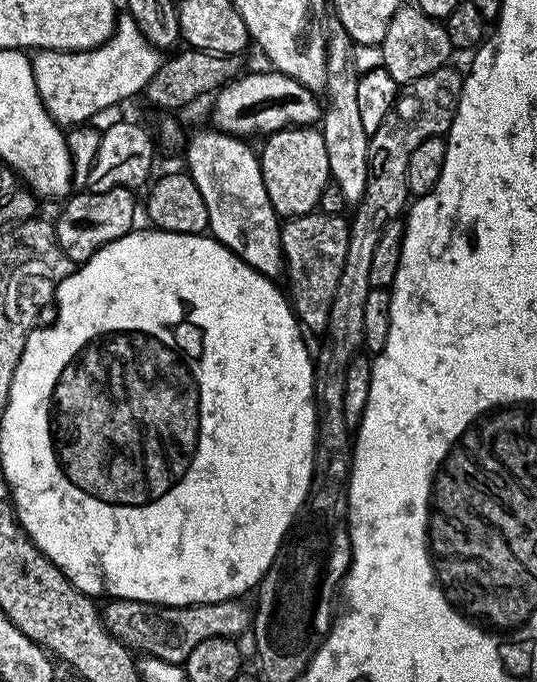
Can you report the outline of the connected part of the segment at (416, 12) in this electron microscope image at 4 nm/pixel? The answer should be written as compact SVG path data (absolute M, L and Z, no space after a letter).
M401 6L394 18L390 18L390 26L386 26L386 38L378 46L378 52L384 59L381 60L382 66L398 86L414 82L445 67L451 61L448 59L454 55L448 31L443 23L422 14L422 10L415 6Z

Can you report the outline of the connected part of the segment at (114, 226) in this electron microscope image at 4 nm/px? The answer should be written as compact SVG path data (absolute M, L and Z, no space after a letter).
M115 188L101 192L80 190L80 193L78 192L69 195L63 201L64 209L61 210L60 217L55 217L54 220L58 246L62 246L66 258L70 258L76 266L89 260L98 250L102 250L102 246L133 231L135 224L132 223L136 220L137 195L130 188Z

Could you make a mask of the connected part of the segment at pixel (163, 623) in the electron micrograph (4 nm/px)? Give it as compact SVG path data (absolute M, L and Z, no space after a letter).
M112 598L105 603L108 605L103 605L102 615L108 631L129 649L145 656L157 656L171 664L183 665L198 642L206 642L206 638L215 636L239 638L249 631L254 612L244 602L237 598L209 604L187 604L185 608L166 608L159 604Z

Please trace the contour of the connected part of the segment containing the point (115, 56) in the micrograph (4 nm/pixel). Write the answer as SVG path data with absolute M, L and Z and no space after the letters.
M122 14L117 17L116 28L109 40L96 48L84 52L56 52L52 49L41 49L35 55L32 73L47 112L60 127L72 128L91 121L99 110L112 105L121 105L134 94L139 95L149 84L150 79L157 74L163 61L161 51L145 38L134 18Z

